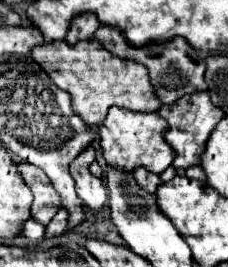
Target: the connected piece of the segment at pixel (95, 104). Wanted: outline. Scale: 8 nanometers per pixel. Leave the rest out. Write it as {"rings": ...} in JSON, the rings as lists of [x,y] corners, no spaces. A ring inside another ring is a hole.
{"rings":[[[83,40],[75,46],[69,46],[67,42],[47,42],[43,46],[35,46],[31,56],[47,72],[47,76],[51,76],[51,82],[71,96],[75,114],[91,128],[103,124],[111,106],[133,112],[155,112],[161,106],[151,92],[147,68],[133,60],[111,56],[97,40]]]}

